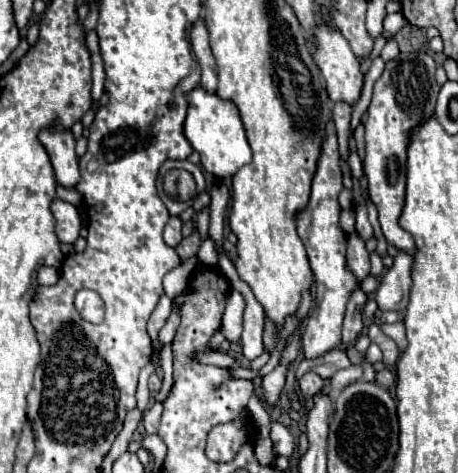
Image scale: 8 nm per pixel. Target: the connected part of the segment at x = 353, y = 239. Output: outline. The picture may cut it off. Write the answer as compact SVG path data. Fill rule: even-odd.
M357 231L347 237L347 267L359 281L369 275L369 251L365 249L365 241Z

